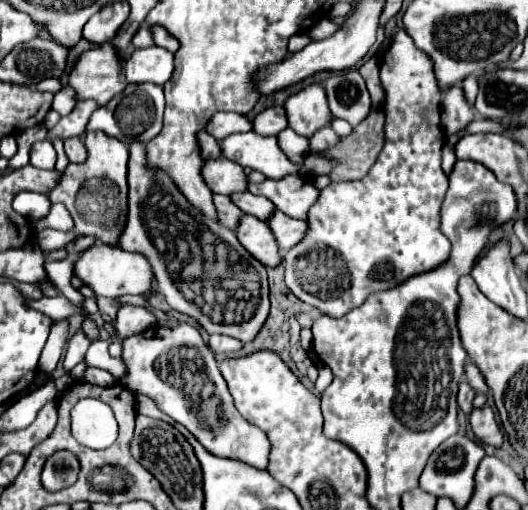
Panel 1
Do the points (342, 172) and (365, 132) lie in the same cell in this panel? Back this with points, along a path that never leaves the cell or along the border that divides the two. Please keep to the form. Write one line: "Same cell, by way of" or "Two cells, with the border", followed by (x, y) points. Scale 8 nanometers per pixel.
Same cell, by way of (358, 154)

